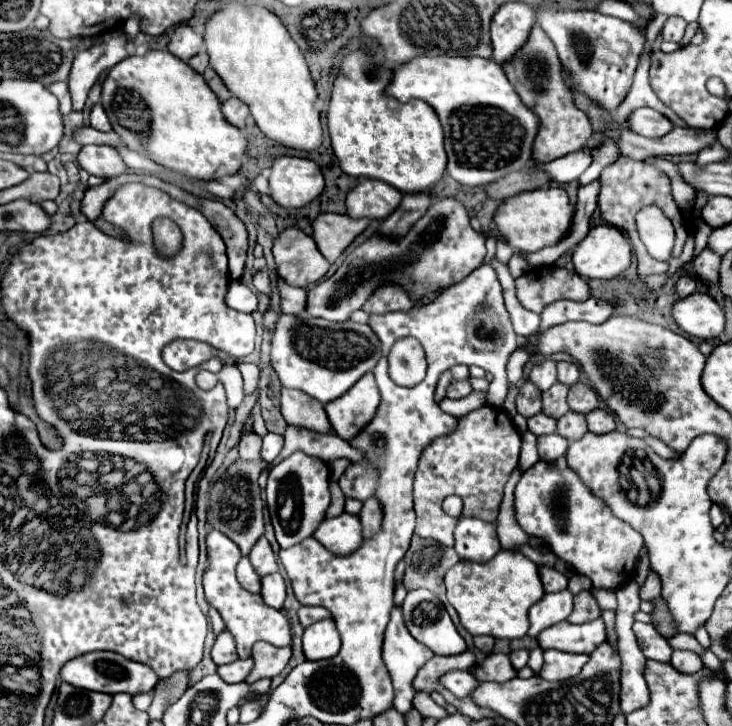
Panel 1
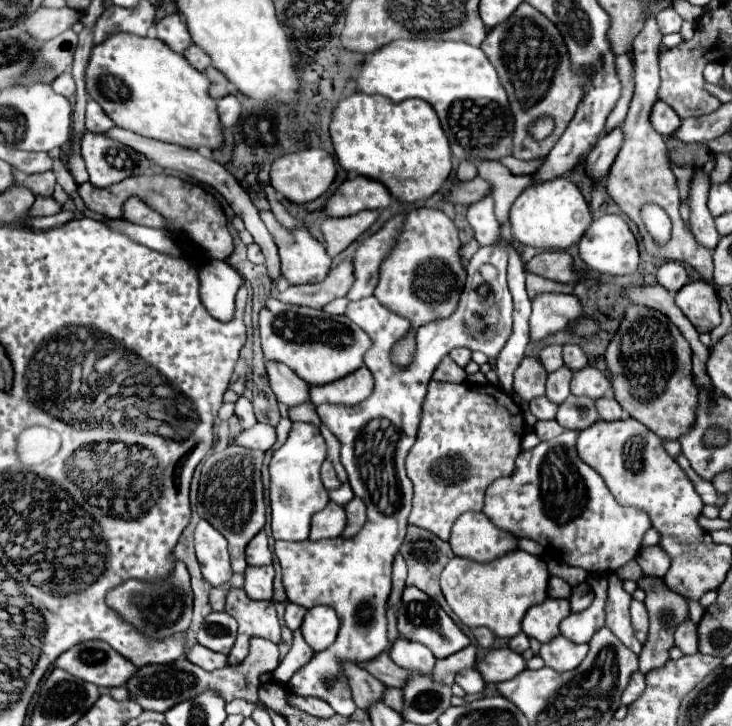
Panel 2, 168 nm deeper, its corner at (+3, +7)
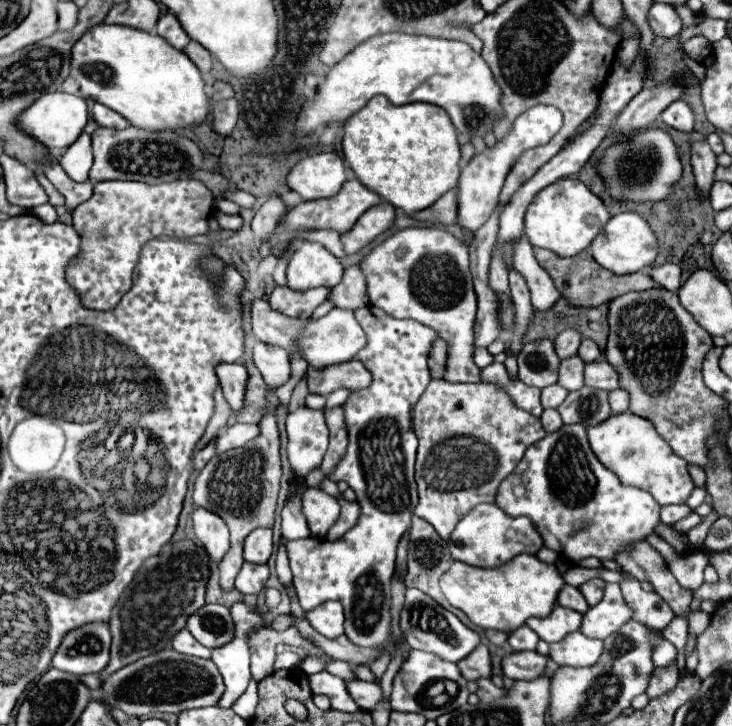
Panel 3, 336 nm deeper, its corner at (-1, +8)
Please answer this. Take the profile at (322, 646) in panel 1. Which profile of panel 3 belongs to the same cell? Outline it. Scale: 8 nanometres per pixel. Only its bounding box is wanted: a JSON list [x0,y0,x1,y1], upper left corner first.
[306,600,344,638]

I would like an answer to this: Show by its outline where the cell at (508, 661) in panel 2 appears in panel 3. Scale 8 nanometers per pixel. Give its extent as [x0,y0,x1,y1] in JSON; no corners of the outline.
[502,652,546,680]

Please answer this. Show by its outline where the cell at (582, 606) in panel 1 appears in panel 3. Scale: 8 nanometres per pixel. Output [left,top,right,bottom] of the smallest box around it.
[580,580,606,606]

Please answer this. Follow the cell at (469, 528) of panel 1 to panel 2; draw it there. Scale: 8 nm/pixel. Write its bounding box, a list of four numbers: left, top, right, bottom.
[450,511,516,563]

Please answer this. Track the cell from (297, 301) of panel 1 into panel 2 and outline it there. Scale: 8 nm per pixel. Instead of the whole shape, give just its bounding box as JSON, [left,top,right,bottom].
[104,127,282,283]

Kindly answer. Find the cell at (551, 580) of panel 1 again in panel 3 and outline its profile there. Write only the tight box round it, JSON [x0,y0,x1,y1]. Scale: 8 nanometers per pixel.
[558,586,590,614]

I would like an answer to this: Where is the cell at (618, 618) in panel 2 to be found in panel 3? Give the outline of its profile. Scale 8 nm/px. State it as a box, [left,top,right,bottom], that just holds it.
[654,642,678,668]

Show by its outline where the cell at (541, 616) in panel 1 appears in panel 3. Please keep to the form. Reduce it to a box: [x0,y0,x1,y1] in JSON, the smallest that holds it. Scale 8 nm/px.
[526,604,582,644]

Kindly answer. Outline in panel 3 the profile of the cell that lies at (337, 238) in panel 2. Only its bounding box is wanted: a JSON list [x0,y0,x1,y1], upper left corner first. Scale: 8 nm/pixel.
[342,204,394,254]

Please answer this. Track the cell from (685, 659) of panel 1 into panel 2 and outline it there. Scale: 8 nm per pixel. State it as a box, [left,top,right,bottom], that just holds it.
[674,619,698,655]

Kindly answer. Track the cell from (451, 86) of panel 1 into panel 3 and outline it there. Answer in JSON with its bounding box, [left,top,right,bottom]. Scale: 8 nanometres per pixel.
[296,32,502,136]

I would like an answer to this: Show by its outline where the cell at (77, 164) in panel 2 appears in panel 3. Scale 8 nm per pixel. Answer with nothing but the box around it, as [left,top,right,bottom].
[60,134,92,182]

